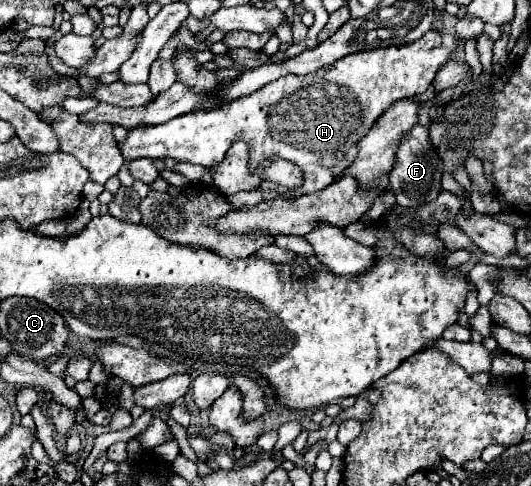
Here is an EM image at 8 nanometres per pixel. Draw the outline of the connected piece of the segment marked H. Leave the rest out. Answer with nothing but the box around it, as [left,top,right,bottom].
[119,30,459,198]

